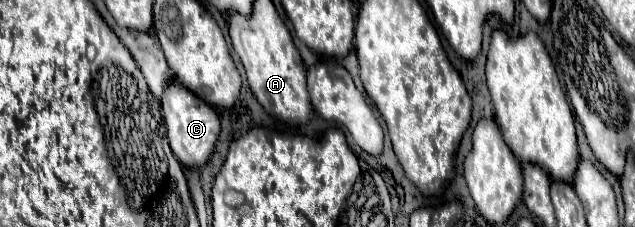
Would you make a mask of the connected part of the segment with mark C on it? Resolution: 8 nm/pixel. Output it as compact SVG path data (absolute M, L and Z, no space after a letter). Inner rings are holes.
M178 82L168 84L160 102L162 102L162 118L166 122L168 142L170 142L174 156L184 166L204 166L220 136L220 120L214 108Z

